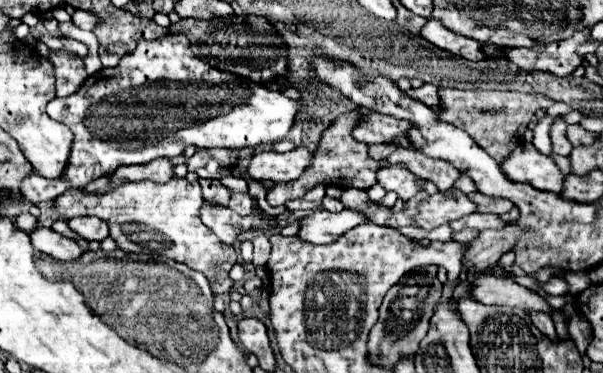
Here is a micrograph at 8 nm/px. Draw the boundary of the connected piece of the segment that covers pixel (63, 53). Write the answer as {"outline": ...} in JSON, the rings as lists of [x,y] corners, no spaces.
{"outline":[[[50,50],[48,60],[56,74],[56,96],[74,94],[88,78],[82,58],[68,50]]]}

